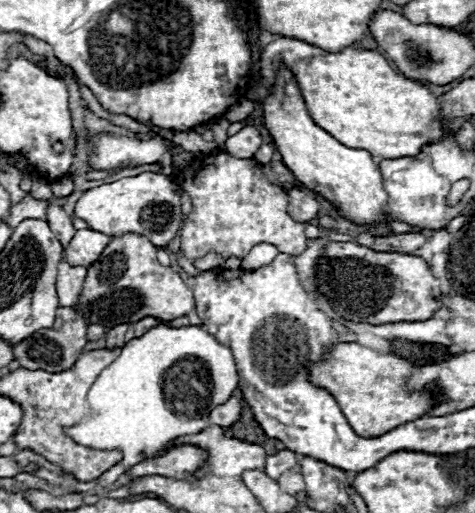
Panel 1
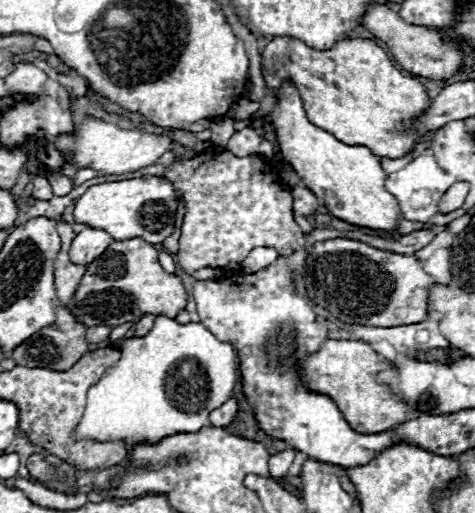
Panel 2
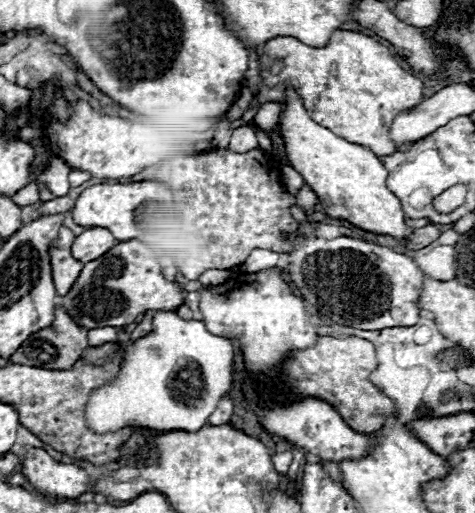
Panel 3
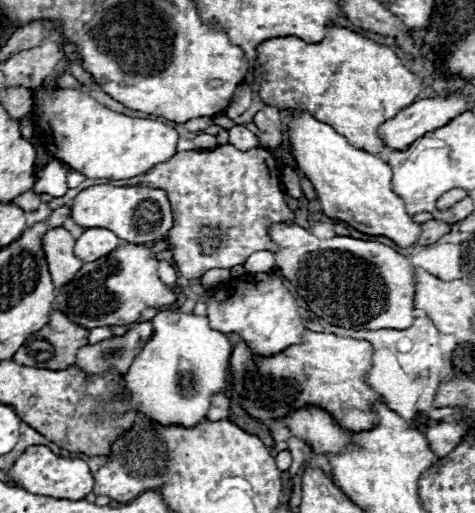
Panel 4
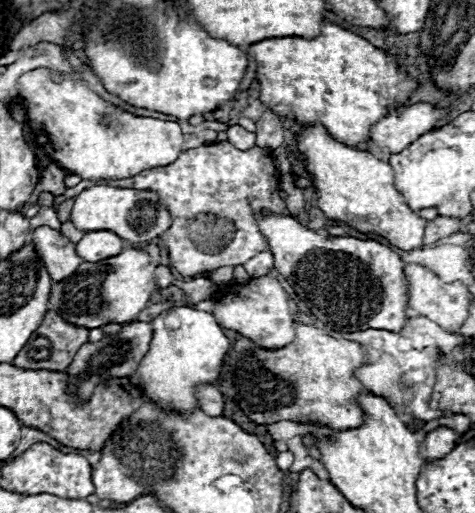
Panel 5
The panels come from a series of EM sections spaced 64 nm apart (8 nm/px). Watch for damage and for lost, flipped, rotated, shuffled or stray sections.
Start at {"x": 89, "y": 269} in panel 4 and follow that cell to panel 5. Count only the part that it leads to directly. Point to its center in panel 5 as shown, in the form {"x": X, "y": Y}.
{"x": 116, "y": 290}

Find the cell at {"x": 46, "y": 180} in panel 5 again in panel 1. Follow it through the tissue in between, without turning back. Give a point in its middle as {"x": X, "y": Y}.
{"x": 64, "y": 187}

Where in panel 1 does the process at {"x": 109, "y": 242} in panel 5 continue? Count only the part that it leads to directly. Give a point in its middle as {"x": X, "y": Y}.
{"x": 87, "y": 245}

